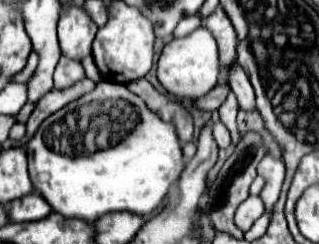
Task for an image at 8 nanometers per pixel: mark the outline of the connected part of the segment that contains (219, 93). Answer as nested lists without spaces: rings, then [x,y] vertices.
[[[226,82],[216,84],[206,96],[202,96],[202,98],[196,100],[196,106],[202,108],[202,110],[210,110],[210,112],[214,112],[214,110],[220,108],[220,104],[226,100],[228,94],[230,94],[230,86],[228,86]]]

